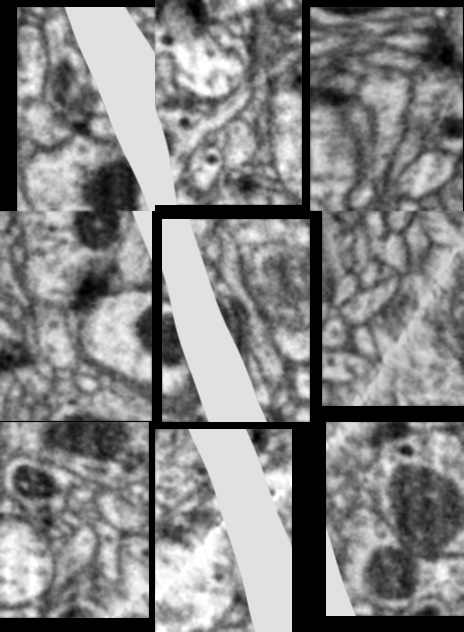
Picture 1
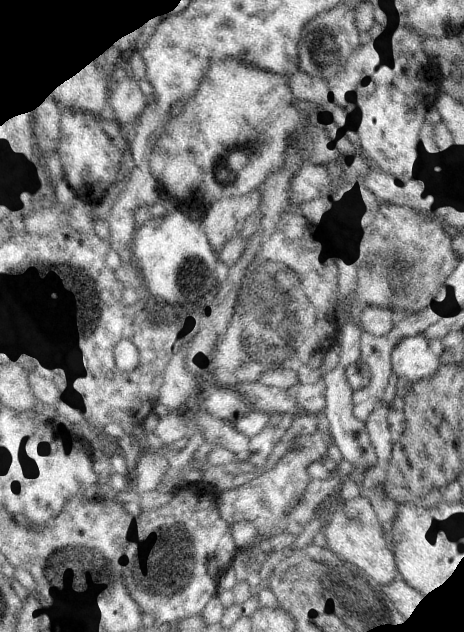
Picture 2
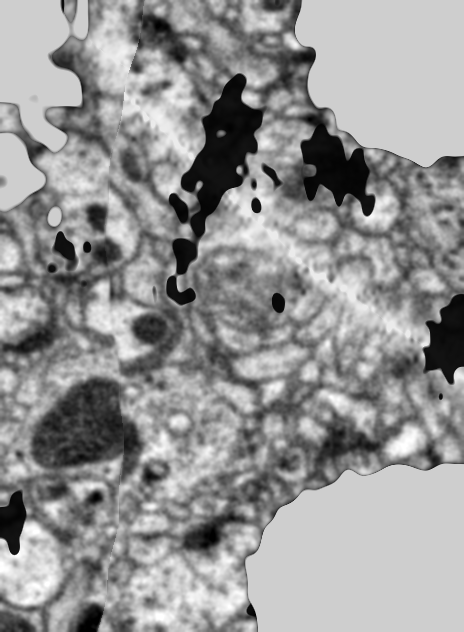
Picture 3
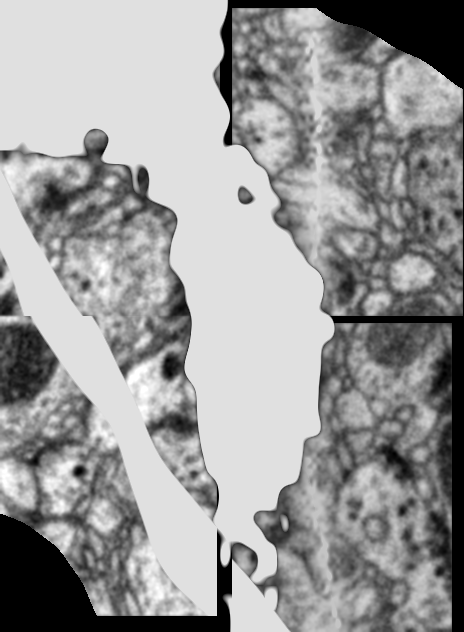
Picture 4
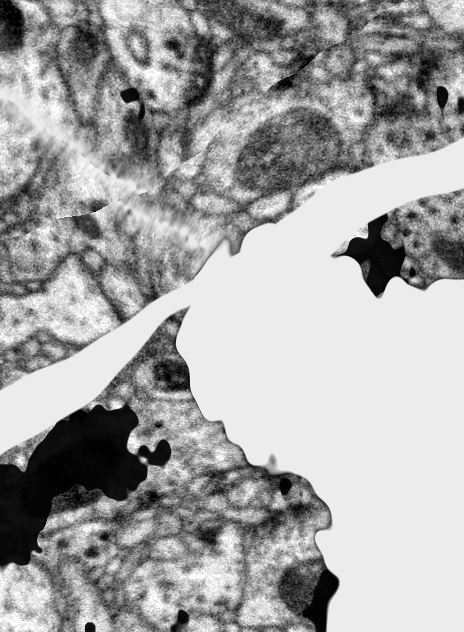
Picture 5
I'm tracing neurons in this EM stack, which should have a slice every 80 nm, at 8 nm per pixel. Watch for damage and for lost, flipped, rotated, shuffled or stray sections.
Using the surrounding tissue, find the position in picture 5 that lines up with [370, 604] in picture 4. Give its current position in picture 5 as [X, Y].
[65, 0]

